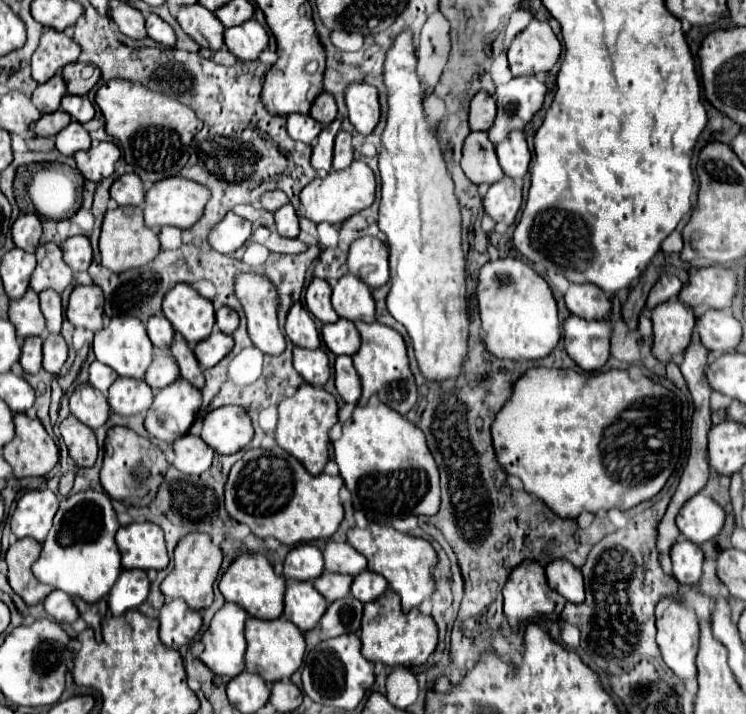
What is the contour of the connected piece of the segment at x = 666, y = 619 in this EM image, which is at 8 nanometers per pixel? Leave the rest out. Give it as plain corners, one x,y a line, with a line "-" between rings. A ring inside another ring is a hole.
673,597
661,599
657,605
657,645
661,649
665,665
681,681
695,679
695,675
697,675
695,655
697,655
697,645
699,645
699,625
697,625
697,615
693,609
677,605

